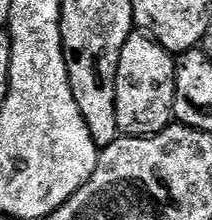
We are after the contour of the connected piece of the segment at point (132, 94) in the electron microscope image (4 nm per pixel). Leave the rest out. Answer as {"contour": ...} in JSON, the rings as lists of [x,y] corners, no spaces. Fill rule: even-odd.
{"contour":[[[132,33],[127,38],[125,49],[121,49],[115,86],[120,136],[145,139],[172,126],[175,117],[175,60],[176,56],[150,35]]]}

